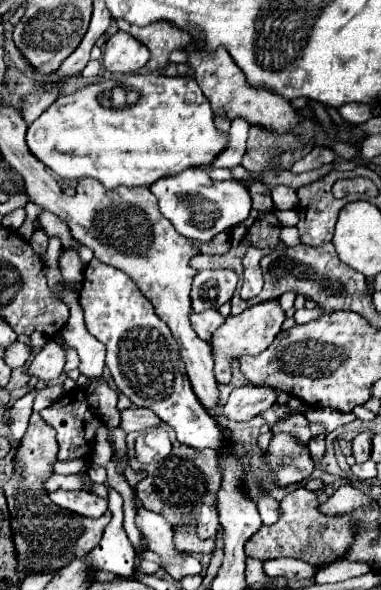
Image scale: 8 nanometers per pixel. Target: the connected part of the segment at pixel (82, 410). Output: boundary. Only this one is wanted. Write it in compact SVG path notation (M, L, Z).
M74 389L68 395L64 395L62 399L58 399L56 403L52 403L50 407L46 407L44 411L40 411L40 417L52 425L56 429L56 443L58 443L58 461L70 461L70 459L78 459L78 457L86 457L90 455L92 447L94 447L94 435L98 431L98 427L102 425L102 421L96 417L96 413L90 409L88 397L84 389Z

